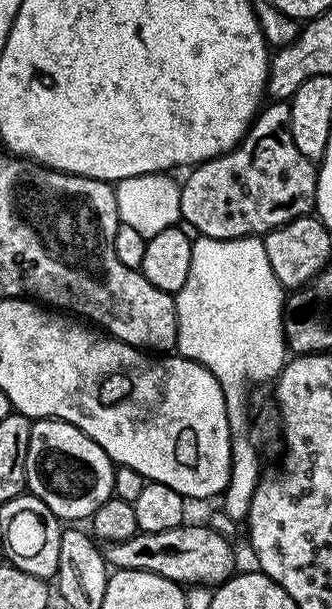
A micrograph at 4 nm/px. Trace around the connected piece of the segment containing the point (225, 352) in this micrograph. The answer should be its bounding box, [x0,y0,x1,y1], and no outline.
[175,235,286,522]

